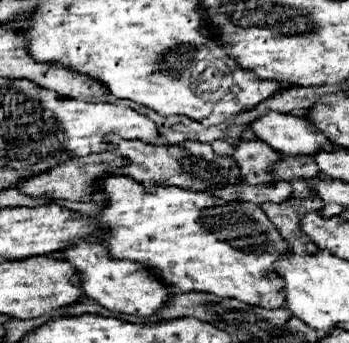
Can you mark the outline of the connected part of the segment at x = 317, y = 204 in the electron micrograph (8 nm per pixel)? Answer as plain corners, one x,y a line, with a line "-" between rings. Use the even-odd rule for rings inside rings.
293,197
279,205
265,203
263,211
275,223
275,227
281,231
281,235
289,241
293,253
313,253
315,255
319,251
319,247
313,241
309,241
307,235
303,235
299,221
301,221
301,215
321,211
321,207
323,207
323,203
319,197
309,197
309,199

